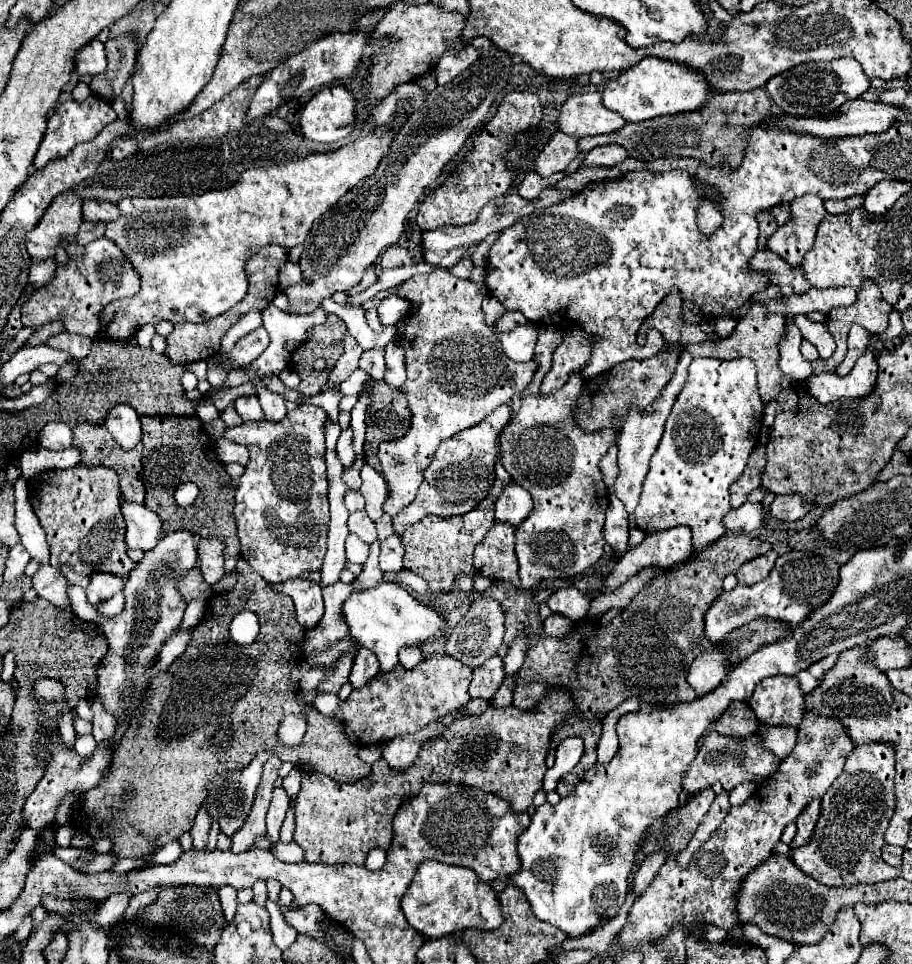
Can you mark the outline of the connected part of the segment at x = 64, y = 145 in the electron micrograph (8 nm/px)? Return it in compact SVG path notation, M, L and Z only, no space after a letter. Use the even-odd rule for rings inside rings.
M90 95L86 101L78 103L78 101L64 101L58 103L54 113L48 117L48 127L44 133L44 139L38 147L38 153L34 157L34 167L36 169L44 169L50 161L54 159L62 159L66 157L78 143L84 141L92 141L108 123L112 123L116 119L116 113L112 109L112 105L96 95Z

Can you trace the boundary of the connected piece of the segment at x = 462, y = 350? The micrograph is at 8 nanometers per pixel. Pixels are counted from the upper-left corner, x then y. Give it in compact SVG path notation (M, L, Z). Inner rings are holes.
M436 267L424 275L412 275L400 287L394 289L394 295L400 295L410 303L410 313L406 313L402 331L396 333L396 343L406 351L407 379L404 385L404 395L410 403L410 429L402 439L384 441L378 447L380 459L380 475L388 487L388 499L384 503L384 511L390 517L396 517L404 507L408 507L422 483L422 473L430 465L438 445L456 435L462 429L474 427L486 419L496 407L508 403L514 395L522 393L532 375L536 371L536 361L514 363L504 355L500 343L496 341L496 333L484 325L484 313L480 309L488 289L484 283L474 283L466 279L454 277L448 269Z

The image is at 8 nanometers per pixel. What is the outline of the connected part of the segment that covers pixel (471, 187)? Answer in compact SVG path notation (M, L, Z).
M524 91L524 93L506 95L502 105L498 107L494 119L488 121L482 127L480 135L474 139L474 149L462 161L462 165L458 169L458 177L446 179L442 187L434 189L434 193L422 201L422 205L418 209L418 217L416 217L418 227L422 231L430 231L430 229L438 229L442 225L468 225L468 223L476 221L482 207L488 201L504 195L510 189L510 185L514 183L516 173L502 159L508 145L514 141L516 133L536 129L536 127L540 127L540 121L542 121L542 105L534 93Z

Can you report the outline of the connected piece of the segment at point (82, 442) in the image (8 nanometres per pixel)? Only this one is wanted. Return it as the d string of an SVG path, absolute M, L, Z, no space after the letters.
M82 423L74 427L74 441L72 447L76 447L80 451L80 463L84 463L86 467L96 467L96 465L104 465L104 467L112 467L122 483L122 497L128 503L138 503L144 505L146 499L146 487L142 481L142 443L136 445L130 451L120 449L114 439L110 437L108 429L104 425L92 425L92 423Z

